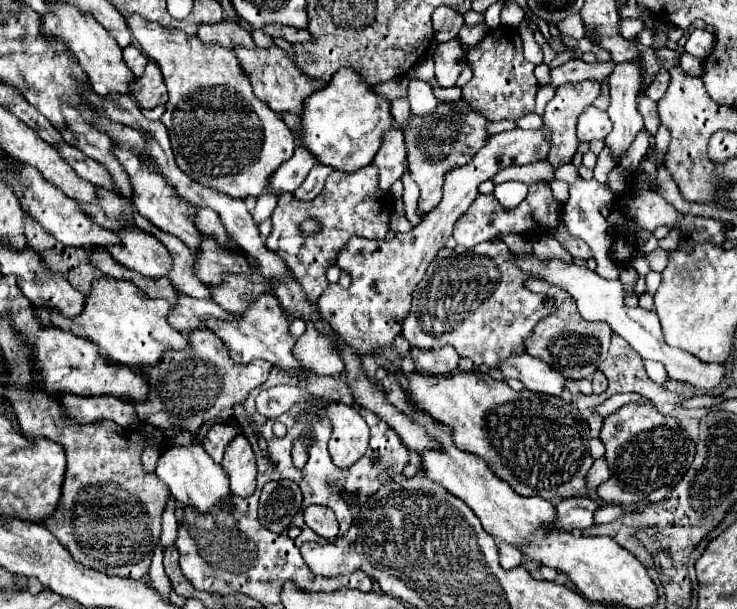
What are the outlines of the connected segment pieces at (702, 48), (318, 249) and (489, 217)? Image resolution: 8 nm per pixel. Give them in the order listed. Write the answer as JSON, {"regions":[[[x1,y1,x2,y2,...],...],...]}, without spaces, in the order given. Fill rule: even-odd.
{"regions":[[[693,30,687,38,685,52,693,54,695,58,707,58,713,50,713,34,707,30]],[[373,164,357,170,357,172,339,172,335,170,321,196,317,196,313,202,301,202,293,198,289,192,281,192,277,202,277,208,273,212,273,232,267,238,267,248,277,252,293,278,299,284,307,284,305,294,310,303,315,304,323,290,329,286,327,282,327,268,335,264,337,252,351,236,361,238,385,238,389,230,389,216,393,200,387,192,377,192,377,168],[309,216,317,216,321,220,323,230,317,232,317,236,303,236,297,228,297,224]],[[543,182,531,184,527,198,519,206,515,206,511,210,503,208,493,194,479,194,477,200,473,200,473,204,467,208,467,212,463,212,461,218,455,222,455,226,453,226,453,238,457,240,457,244,473,248,475,244,481,244,485,240,493,240,497,236,505,236,505,234,521,234,521,236,525,236,531,230,533,234,549,234,549,236,553,236,575,258,583,258,583,260,593,258,593,252,591,252,589,244,583,242,581,238,569,234,569,230,565,228,561,210,563,210,563,204,559,200,555,200,555,196,551,192,551,186,547,182,545,184]]]}

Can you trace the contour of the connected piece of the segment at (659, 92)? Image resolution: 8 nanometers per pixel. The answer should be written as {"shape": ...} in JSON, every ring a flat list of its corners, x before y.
{"shape":[[661,70,661,72,657,74,655,82,653,82,651,86,647,86,647,92,645,92,645,94,647,94,651,100,659,102,659,100,663,98,663,94,667,92,667,84,669,84,669,72]]}

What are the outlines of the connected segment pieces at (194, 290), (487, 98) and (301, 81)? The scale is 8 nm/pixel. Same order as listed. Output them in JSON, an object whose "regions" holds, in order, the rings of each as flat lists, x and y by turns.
{"regions":[[[137,214,137,224,143,230,149,230,155,234,155,238,159,238,165,248,171,252,173,256,173,274,169,274,169,280,173,280,173,284,177,284,177,290,191,296,191,298,199,298,199,300,211,300,211,290,205,282,199,280,197,276,197,268,195,268,195,254,175,236,163,234,161,230,157,230,153,224,145,222,141,214]],[[499,26,491,30,477,46,463,46,473,64,473,78,463,86,463,98,491,120,519,120,535,112,535,92,539,88,533,76,533,64,517,54,517,30]],[[271,46,269,50,263,50,263,48,255,48,255,50,247,50,247,48,235,48,235,56,239,58,239,64,243,68,243,72,249,76,251,80,251,86,253,86,253,92,257,94,257,98,267,104,273,112,277,114,285,114,285,112,291,112,295,116,301,116,303,114,303,104,305,100,325,88,325,80,317,80,317,78,309,78,305,76,291,58,287,58,287,54,277,48,277,46]]]}

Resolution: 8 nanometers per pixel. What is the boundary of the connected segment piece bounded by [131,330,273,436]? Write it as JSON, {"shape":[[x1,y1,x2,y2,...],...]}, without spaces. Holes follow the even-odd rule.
{"shape":[[209,330,191,332,189,342,191,348,185,352,165,352,165,360,161,360,157,368,141,368,141,372,147,374,149,398,145,402,131,402,141,416,141,422,151,422,161,428,165,436,177,434,183,428,197,434,201,424,211,418,231,418,233,406,245,400,253,388,265,384,273,368,263,360,255,360,247,366,235,364,229,356,229,348],[171,426,177,426,179,430,171,430]]}

